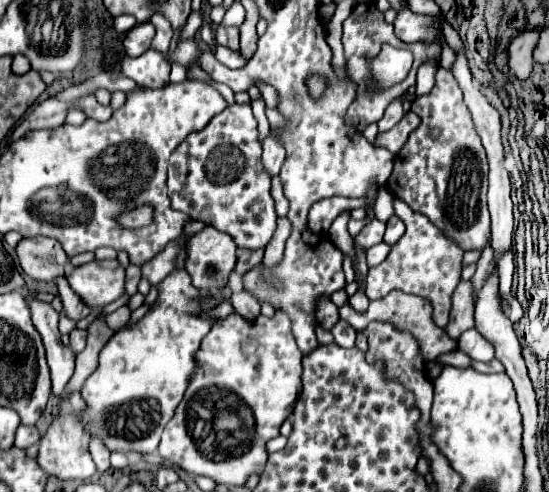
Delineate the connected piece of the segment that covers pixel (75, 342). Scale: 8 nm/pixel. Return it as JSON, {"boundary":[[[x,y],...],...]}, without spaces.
{"boundary":[[[73,329],[73,331],[71,331],[69,347],[71,347],[71,351],[73,351],[75,355],[83,351],[83,347],[85,347],[85,337],[87,337],[87,331],[79,331],[79,329]]]}

